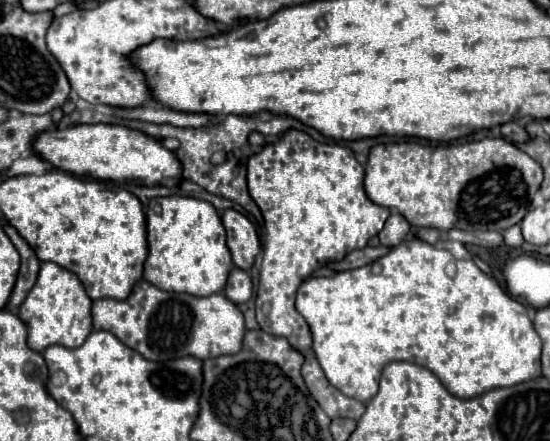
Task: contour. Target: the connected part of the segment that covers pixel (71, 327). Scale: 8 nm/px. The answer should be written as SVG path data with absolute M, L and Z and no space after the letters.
M43 263L35 287L29 291L27 299L19 307L19 319L27 325L29 347L33 351L45 351L49 345L79 347L93 331L91 323L93 301L85 293L83 283L75 273L59 267L57 263Z

